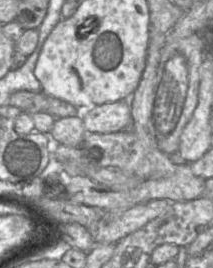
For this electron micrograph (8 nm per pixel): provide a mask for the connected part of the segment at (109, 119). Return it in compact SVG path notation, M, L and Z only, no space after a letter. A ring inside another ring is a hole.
M120 100L82 111L82 120L86 132L114 133L124 130L131 124L129 101Z

